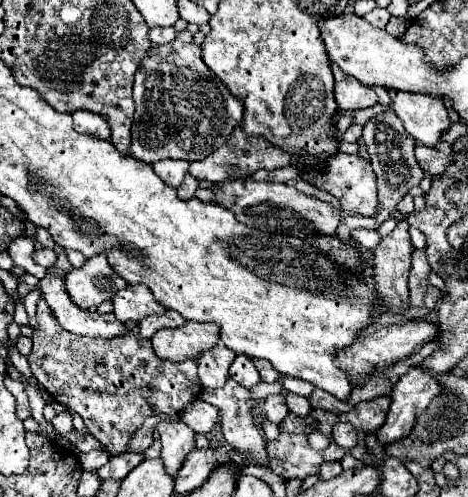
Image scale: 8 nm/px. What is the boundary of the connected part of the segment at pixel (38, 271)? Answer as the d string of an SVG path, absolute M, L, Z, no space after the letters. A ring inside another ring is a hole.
M25 231L19 233L19 237L15 237L15 239L11 241L11 245L9 245L7 251L9 251L11 259L15 261L15 265L25 267L27 273L31 273L31 275L35 275L35 277L39 277L39 279L45 277L45 267L41 267L41 265L37 265L37 263L33 261L35 239L29 237Z

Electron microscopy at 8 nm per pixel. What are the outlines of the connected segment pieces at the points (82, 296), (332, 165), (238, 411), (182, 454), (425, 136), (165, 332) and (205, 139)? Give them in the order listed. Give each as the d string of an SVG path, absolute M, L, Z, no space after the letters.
M97 255L85 261L83 267L71 269L65 277L65 289L75 305L91 309L111 299L119 289L125 289L125 281L111 269L105 255Z
M337 153L329 159L327 169L319 171L315 177L315 185L335 195L343 209L351 213L359 213L361 209L377 209L377 183L367 159Z
M227 379L227 383L219 389L203 389L201 391L201 399L205 403L211 403L219 409L221 413L221 429L223 429L223 437L225 441L239 453L243 453L245 457L249 457L251 461L259 463L259 465L269 465L267 459L267 451L265 451L265 443L261 437L261 431L255 427L253 415L251 415L251 399L249 399L249 389L237 385L233 379Z
M181 419L161 421L157 425L159 441L161 441L161 455L165 471L175 477L181 469L187 453L195 447L195 431L189 429Z
M387 89L387 93L391 97L391 109L403 121L403 127L413 135L415 141L427 147L441 141L441 133L451 125L441 99L397 89Z
M191 323L177 329L161 329L151 337L151 347L161 359L185 361L195 359L205 349L211 349L219 341L219 325Z
M185 29L177 33L175 41L167 45L153 45L149 53L141 59L141 67L135 73L133 85L133 99L135 99L135 117L133 117L133 143L131 155L145 163L155 163L161 159L185 159L185 161L199 161L205 159L209 153L219 149L229 133L241 123L243 119L243 105L235 99L225 85L221 85L219 77L207 69L201 59L201 47L193 43L193 35Z

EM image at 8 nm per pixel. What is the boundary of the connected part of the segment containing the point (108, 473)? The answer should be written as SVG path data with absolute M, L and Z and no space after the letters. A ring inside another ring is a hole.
M121 453L111 457L107 465L97 469L99 479L125 479L145 457L141 453Z

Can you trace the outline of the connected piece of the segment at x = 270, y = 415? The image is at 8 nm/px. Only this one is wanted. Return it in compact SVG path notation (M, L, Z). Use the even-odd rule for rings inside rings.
M271 395L265 399L265 413L267 419L275 425L279 425L285 415L287 415L287 405L285 405L285 397L283 395Z

